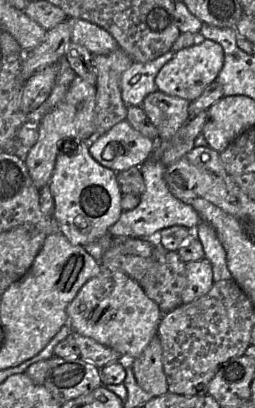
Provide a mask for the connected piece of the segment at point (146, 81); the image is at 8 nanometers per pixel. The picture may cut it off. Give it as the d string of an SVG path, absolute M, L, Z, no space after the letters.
M171 49L169 52L150 62L134 62L123 72L120 89L122 100L126 107L142 107L146 96L158 90L155 84L155 78L160 69L174 57L175 53Z

